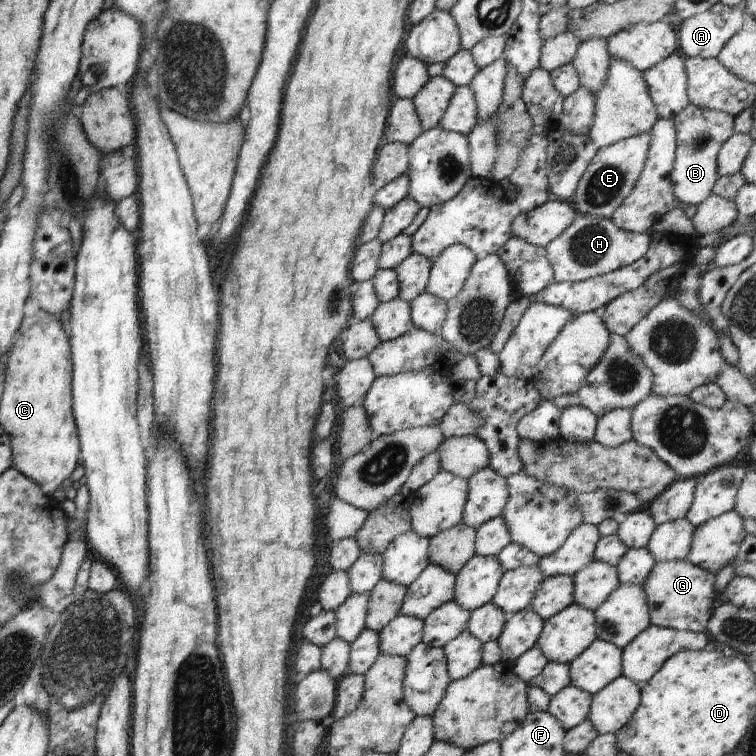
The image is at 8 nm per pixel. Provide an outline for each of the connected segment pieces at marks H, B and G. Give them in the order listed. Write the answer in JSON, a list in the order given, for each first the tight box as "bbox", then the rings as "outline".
[{"bbox":[546,215,652,282],"outline":[[[577,215],[576,220],[546,246],[556,281],[580,282],[628,266],[648,252],[652,233],[638,234],[622,230],[609,218]]]},{"bbox":[670,104,734,205],"outline":[[[688,104],[673,120],[676,127],[676,156],[670,174],[672,192],[684,205],[699,205],[710,195],[719,179],[717,156],[734,132],[734,119],[725,112]]]},{"bbox":[642,560,715,633],"outline":[[[688,560],[656,563],[642,590],[648,599],[650,624],[654,626],[695,633],[704,633],[715,609],[715,574],[694,566]]]}]

